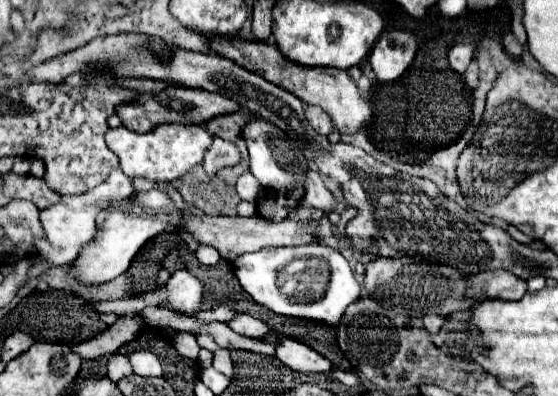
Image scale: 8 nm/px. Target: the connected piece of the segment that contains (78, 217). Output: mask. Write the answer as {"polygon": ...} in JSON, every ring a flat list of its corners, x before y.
{"polygon":[[113,169,109,173,109,177,101,185,97,185,95,189,89,189,89,193,63,195,57,205,49,205,47,209,41,211,41,225,45,229,45,239,39,239,37,255,31,257,29,261,47,259,53,265,71,265,77,259,83,245,93,241,93,237,97,233,97,225,95,225,97,215,103,209,107,209,109,203,113,203,117,199,127,199,133,193,135,193,133,179,129,179,121,169]]}

